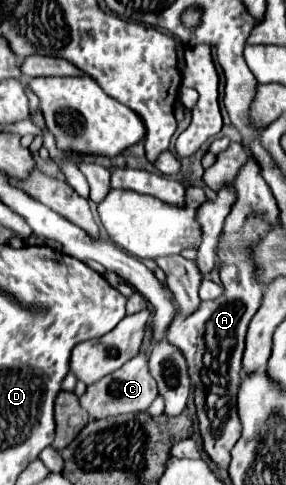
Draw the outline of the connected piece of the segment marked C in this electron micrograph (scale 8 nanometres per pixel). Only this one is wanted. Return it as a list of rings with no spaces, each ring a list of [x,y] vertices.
[[[138,354],[132,360],[128,360],[120,370],[90,384],[86,392],[80,396],[80,406],[88,412],[92,420],[100,420],[128,412],[142,412],[152,404],[156,396],[158,396],[158,388],[156,388],[156,380],[148,372],[148,360],[144,354]]]

